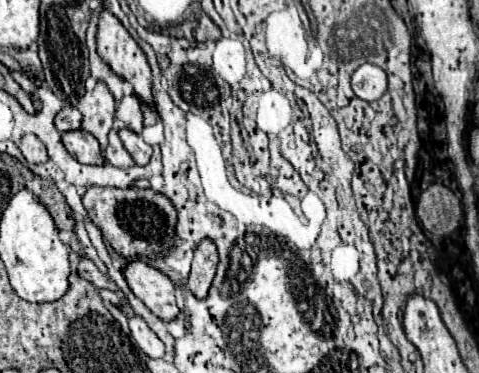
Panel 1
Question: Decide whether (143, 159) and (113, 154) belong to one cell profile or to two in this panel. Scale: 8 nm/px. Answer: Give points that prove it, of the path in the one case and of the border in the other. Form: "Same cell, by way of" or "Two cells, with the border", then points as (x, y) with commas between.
Two cells, with the border (119, 127), (119, 138), (127, 152), (131, 155), (131, 158), (135, 161), (135, 165)

